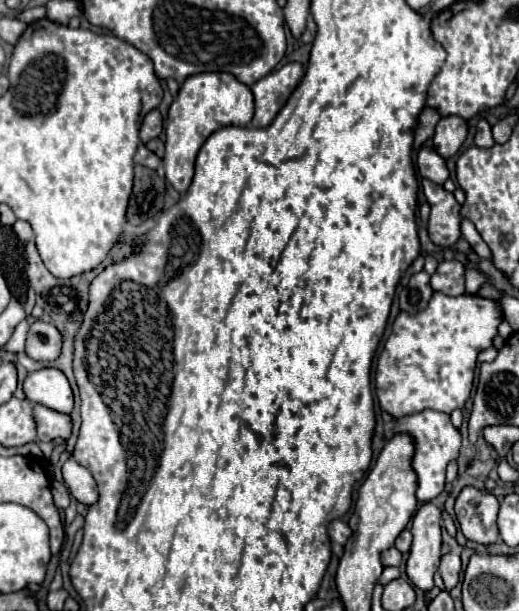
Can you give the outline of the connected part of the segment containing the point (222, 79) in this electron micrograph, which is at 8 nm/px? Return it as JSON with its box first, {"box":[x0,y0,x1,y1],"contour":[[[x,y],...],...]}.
{"box":[162,72,254,194],"contour":[[[204,72],[190,76],[176,100],[172,102],[165,122],[166,152],[162,158],[166,180],[180,192],[186,194],[186,190],[192,184],[194,178],[194,164],[198,150],[206,142],[206,138],[224,128],[224,126],[246,126],[254,116],[254,96],[246,84],[240,84],[234,76],[228,76],[224,72]]]}

